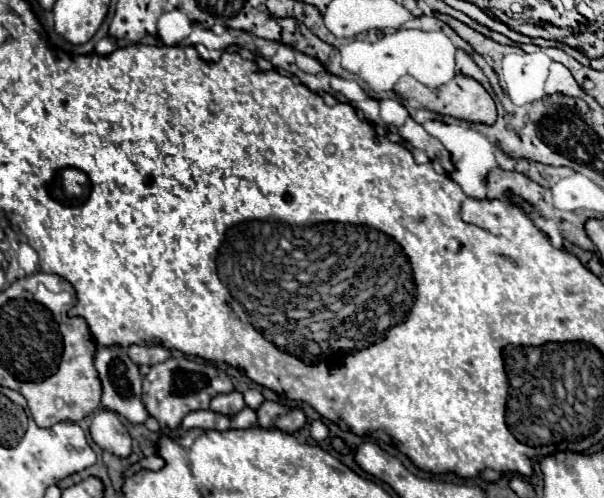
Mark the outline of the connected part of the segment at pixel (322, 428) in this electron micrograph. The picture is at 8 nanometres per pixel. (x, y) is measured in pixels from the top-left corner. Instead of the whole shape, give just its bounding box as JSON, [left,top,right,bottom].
[310,419,328,441]

